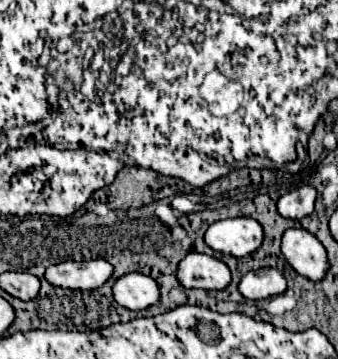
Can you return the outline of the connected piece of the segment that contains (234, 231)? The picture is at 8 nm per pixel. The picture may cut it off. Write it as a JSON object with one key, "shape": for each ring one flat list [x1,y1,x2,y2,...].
{"shape":[[234,217,212,223,204,239,206,245,214,251,234,257,246,257,262,245,264,229,252,217]]}

